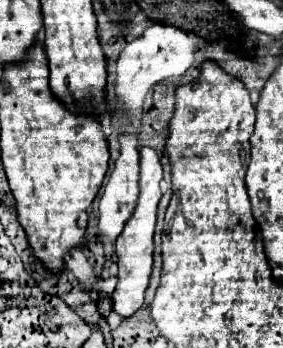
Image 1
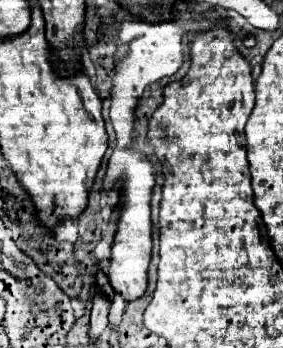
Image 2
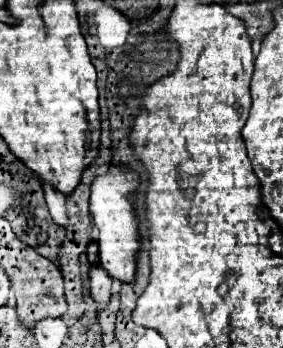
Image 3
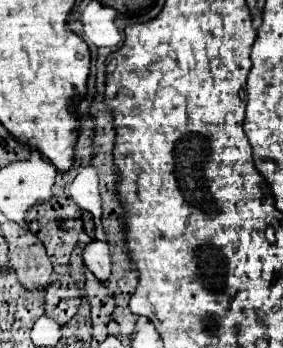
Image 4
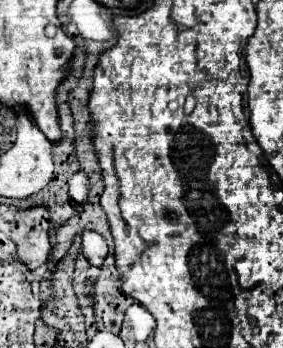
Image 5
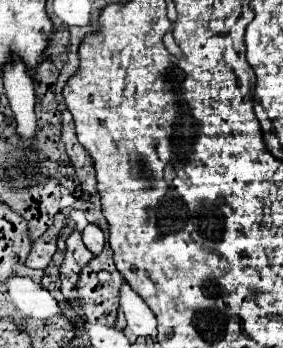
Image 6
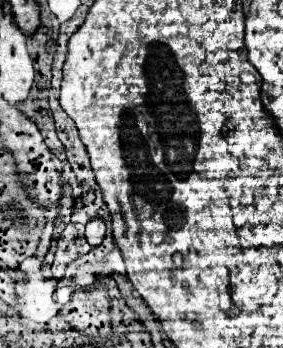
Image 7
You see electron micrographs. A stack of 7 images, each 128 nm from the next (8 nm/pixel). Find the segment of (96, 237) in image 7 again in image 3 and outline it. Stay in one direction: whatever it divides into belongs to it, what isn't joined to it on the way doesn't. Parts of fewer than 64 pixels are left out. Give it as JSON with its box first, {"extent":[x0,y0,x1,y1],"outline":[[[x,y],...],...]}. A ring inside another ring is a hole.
{"extent":[90,264,112,310],"outline":[[[100,264],[92,266],[90,268],[90,292],[92,292],[92,298],[98,304],[98,310],[102,310],[108,304],[110,294],[112,294],[110,286],[112,286],[110,274],[104,272],[104,268]]]}

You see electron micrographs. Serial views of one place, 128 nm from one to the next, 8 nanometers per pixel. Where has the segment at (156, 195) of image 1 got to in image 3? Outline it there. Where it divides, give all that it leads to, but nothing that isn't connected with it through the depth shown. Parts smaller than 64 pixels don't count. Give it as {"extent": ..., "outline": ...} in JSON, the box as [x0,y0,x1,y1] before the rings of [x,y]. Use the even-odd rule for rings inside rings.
{"extent":[90,168,138,282],"outline":[[[108,168],[108,172],[94,180],[90,194],[90,216],[94,226],[98,228],[98,244],[100,244],[100,264],[108,270],[108,274],[120,282],[132,282],[136,272],[136,252],[138,244],[138,222],[134,216],[134,206],[130,202],[130,194],[138,186],[138,174],[120,172],[120,168]]]}

